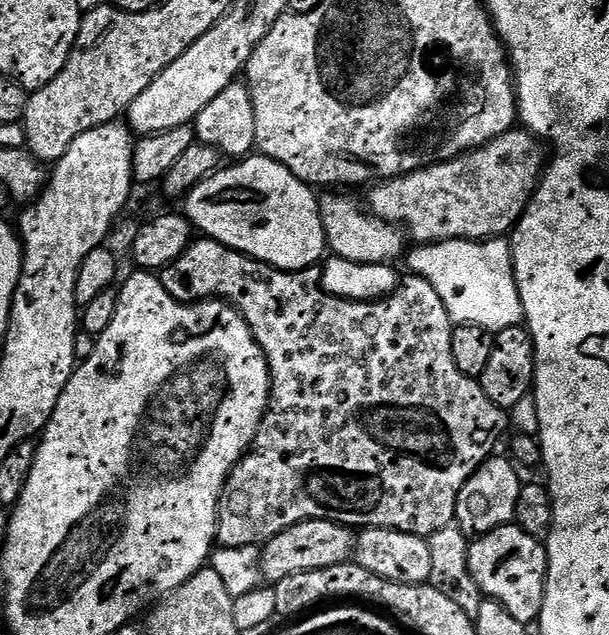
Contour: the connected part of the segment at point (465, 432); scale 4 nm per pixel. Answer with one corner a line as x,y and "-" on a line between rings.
199,238
188,244
187,251
181,253
166,268
167,293
179,303
197,304
200,300
218,298
233,304
253,330
253,338
257,338
271,371
271,403
267,405
263,425
255,435
255,443
247,455
231,471
223,494
219,497
219,548
262,546
274,536
306,520
328,520
334,524
344,524
352,530
388,528
394,532
408,532
424,538
431,537
435,532
453,524
457,498
465,482
469,482
469,478
486,460
496,455
495,447
503,436
503,427
508,427
509,420
504,409
489,402
476,377
466,376
461,374
461,370
457,370
457,362
453,362
451,341
453,322
445,310
445,302
441,302
441,294
433,290
429,281
414,274
408,277
408,280
406,277
399,287
384,299
374,302
341,300
338,296
328,296
323,291
323,274
318,267
302,268
300,272
281,272
210,238

